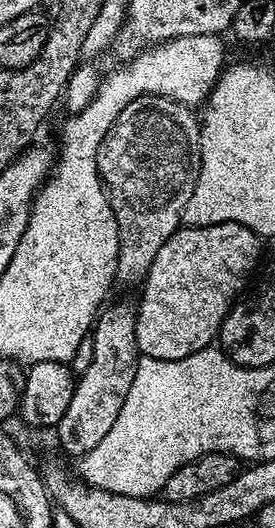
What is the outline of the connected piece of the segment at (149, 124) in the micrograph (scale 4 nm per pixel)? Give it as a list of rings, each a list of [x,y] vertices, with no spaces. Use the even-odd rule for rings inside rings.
[[[139,96],[114,118],[114,126],[100,143],[96,155],[96,165],[100,171],[100,179],[112,201],[112,209],[116,215],[120,230],[120,250],[116,280],[124,284],[139,285],[148,275],[150,266],[162,250],[162,242],[174,235],[181,227],[182,217],[190,198],[194,194],[194,186],[200,173],[200,125],[201,117],[196,116],[189,105],[172,100],[168,96]]]

